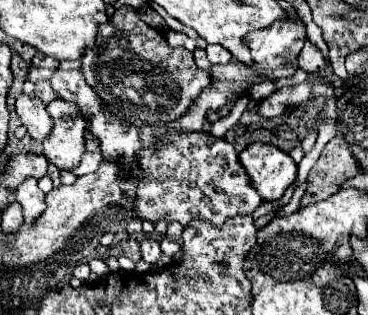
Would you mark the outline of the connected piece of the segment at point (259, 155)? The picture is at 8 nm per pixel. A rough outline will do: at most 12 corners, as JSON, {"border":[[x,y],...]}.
{"border":[[249,144],[239,162],[263,200],[279,200],[297,178],[293,158]]}

